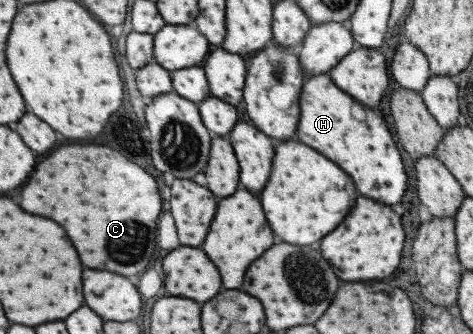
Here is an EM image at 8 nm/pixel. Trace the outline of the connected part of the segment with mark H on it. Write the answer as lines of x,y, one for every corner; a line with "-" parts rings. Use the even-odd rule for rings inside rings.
317,75
309,81
305,78
304,81
299,95
301,113
295,131
297,141
317,149
317,153
341,167
351,177
361,195
385,205
399,203
405,193
407,179
399,151
395,149
381,117
349,99
349,95
339,91
327,75

